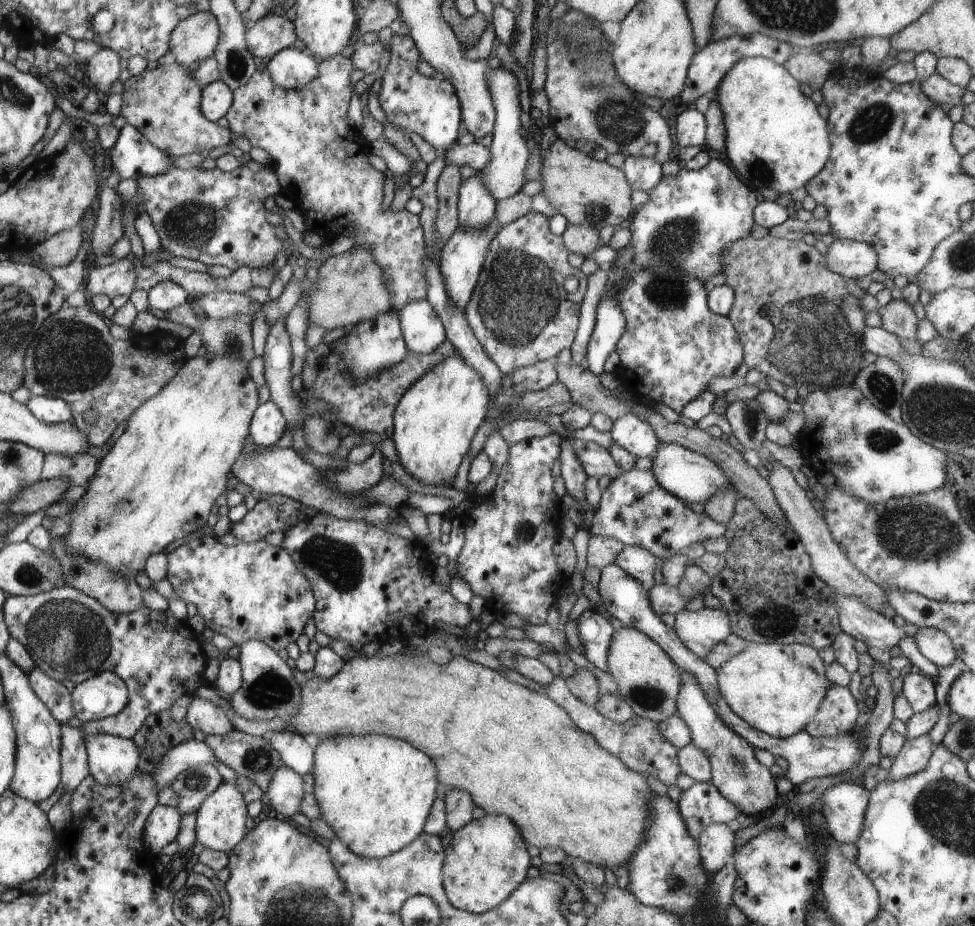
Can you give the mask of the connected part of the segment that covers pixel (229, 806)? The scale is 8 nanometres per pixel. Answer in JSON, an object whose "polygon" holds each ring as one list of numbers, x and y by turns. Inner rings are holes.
{"polygon":[[224,781,220,787,212,792,211,796,200,806,196,812,195,834,196,841,204,849,228,853,234,850,246,836,246,802,236,784]]}

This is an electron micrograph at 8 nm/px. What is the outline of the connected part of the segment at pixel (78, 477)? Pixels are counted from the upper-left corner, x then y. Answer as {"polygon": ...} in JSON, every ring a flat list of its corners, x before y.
{"polygon":[[48,453,42,480,48,481,59,477,65,479,72,486,82,486,95,475,97,463,96,458,87,453,81,453,74,457]]}

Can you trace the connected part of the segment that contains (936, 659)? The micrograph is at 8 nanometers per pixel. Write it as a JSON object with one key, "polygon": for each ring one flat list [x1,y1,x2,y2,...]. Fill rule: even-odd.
{"polygon":[[922,628,914,637,914,642,924,658,938,668,947,668,956,661,956,650,944,632,932,628]]}

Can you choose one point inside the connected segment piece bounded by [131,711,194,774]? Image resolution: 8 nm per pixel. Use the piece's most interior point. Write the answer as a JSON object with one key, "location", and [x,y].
{"location":[160,733]}

